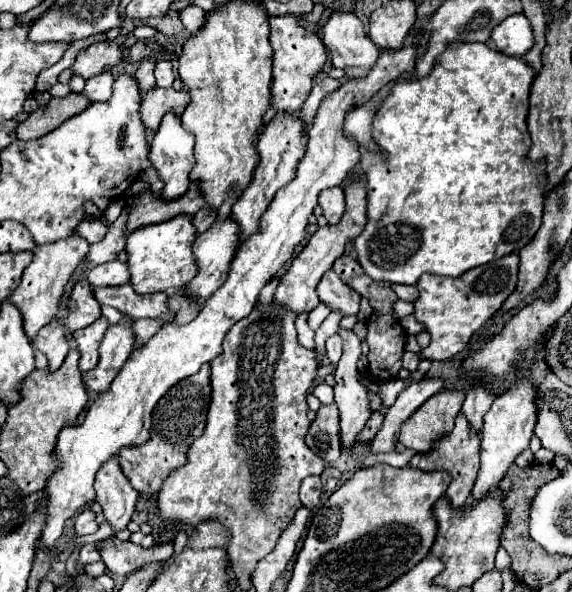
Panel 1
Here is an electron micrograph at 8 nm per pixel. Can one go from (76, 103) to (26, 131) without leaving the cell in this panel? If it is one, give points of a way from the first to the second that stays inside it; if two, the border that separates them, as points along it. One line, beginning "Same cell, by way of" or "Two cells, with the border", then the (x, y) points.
Same cell, by way of (48, 113)

